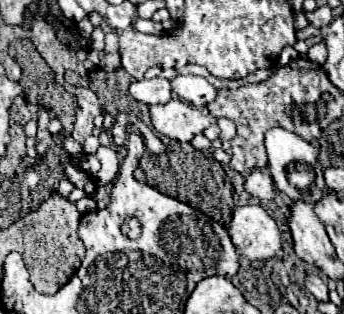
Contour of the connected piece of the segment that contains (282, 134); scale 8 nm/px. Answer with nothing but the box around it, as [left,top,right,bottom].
[266,128,326,204]

